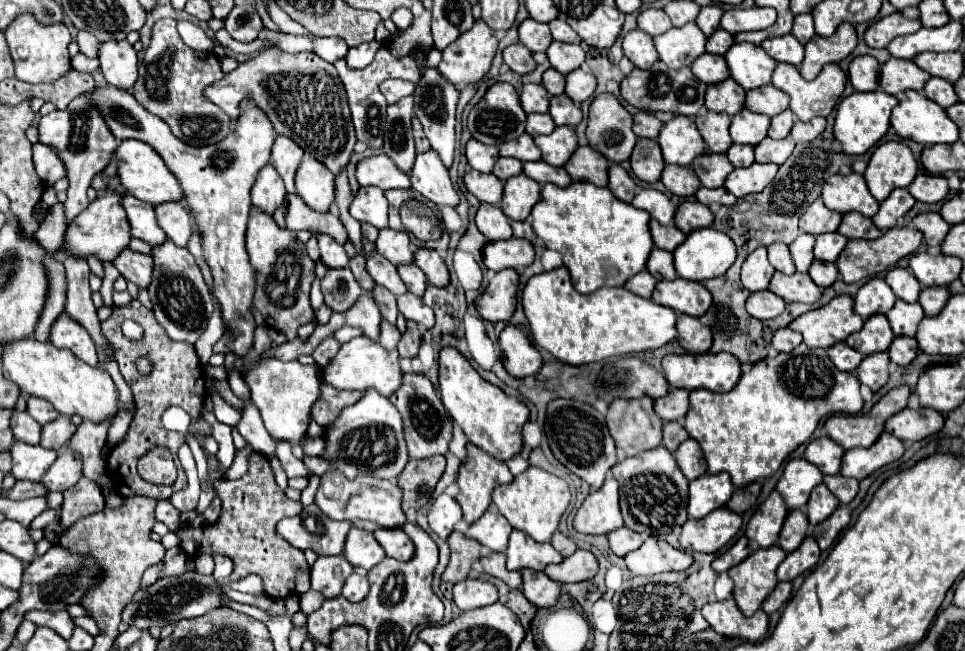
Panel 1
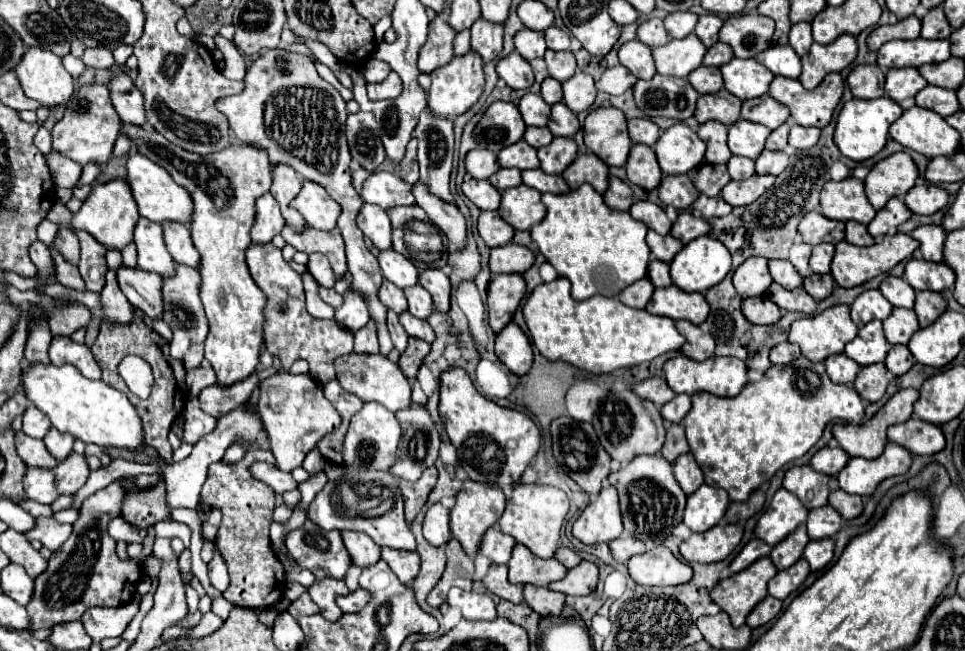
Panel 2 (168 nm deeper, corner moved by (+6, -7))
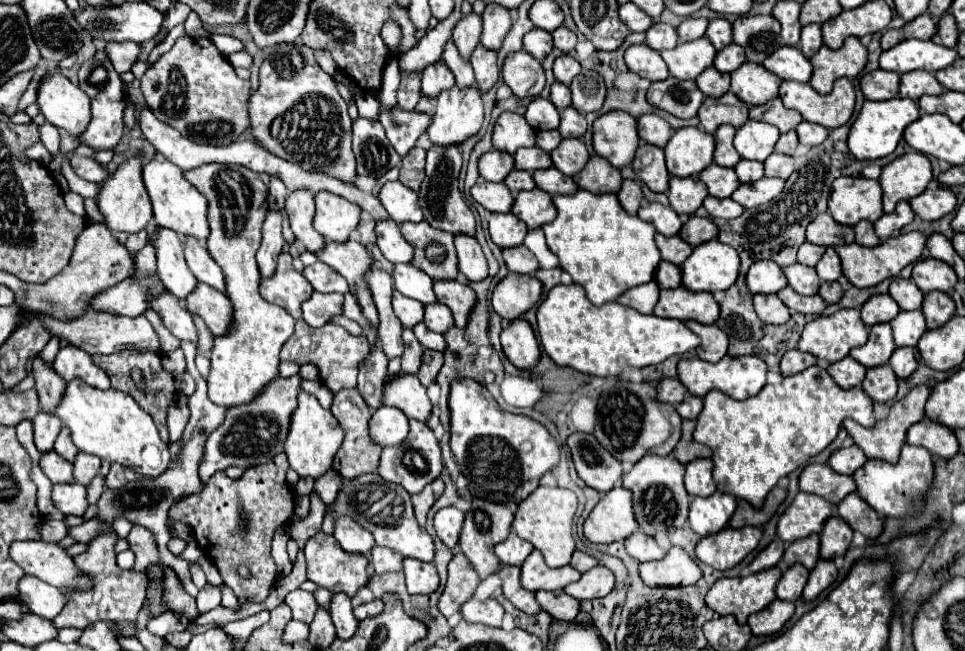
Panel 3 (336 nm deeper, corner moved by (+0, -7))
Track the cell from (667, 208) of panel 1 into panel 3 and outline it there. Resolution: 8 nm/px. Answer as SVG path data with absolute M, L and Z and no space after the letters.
M649 203L647 207L639 209L639 217L647 223L653 223L661 235L677 235L681 229L679 215L671 207L663 207L661 203Z

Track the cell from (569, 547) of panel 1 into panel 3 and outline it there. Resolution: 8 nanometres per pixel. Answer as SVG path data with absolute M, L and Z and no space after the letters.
M575 551L575 553L573 553L571 567L575 567L577 571L585 573L585 571L589 571L589 569L591 569L591 567L595 567L595 565L599 565L599 561L597 561L595 557L591 557L591 555L583 553L583 551Z

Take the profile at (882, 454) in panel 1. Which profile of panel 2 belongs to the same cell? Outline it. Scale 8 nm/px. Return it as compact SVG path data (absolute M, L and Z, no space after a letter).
M887 443L885 451L877 459L863 459L863 457L851 457L849 463L841 469L837 475L839 487L847 493L855 495L871 495L879 481L901 475L911 465L911 453L905 451L897 443Z

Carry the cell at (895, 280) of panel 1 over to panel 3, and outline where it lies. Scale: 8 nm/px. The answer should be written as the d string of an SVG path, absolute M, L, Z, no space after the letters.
M895 277L895 279L891 281L889 295L897 301L897 305L899 305L903 311L921 309L923 293L921 293L921 291L919 291L919 287L917 287L913 281L909 281L909 279Z

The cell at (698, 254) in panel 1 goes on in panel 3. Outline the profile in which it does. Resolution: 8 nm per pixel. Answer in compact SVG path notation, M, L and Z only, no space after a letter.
M717 239L693 249L691 257L681 265L683 285L691 291L729 289L739 275L739 255L733 247Z

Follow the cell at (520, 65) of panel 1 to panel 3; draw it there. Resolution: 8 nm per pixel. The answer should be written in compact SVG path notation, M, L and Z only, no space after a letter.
M515 51L503 61L503 81L515 97L537 97L545 87L541 63L527 51Z

